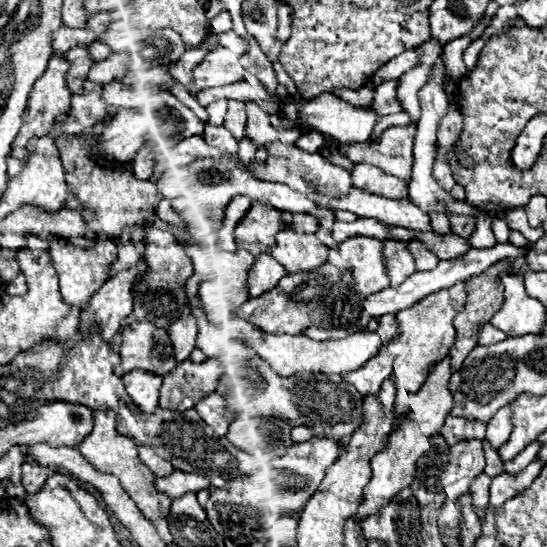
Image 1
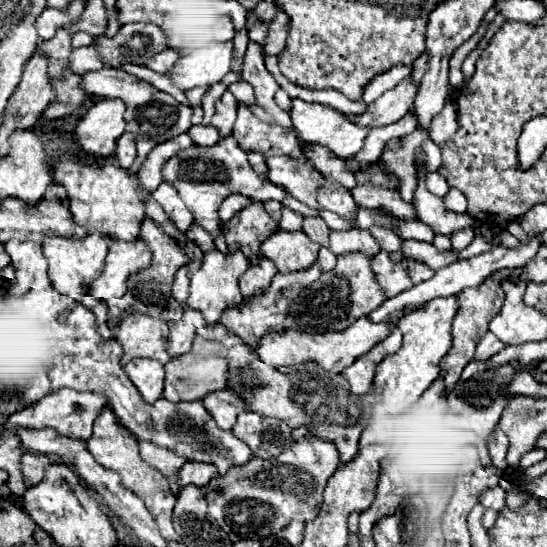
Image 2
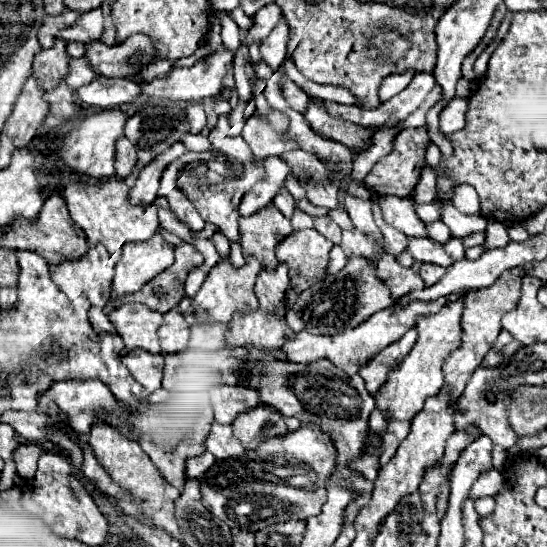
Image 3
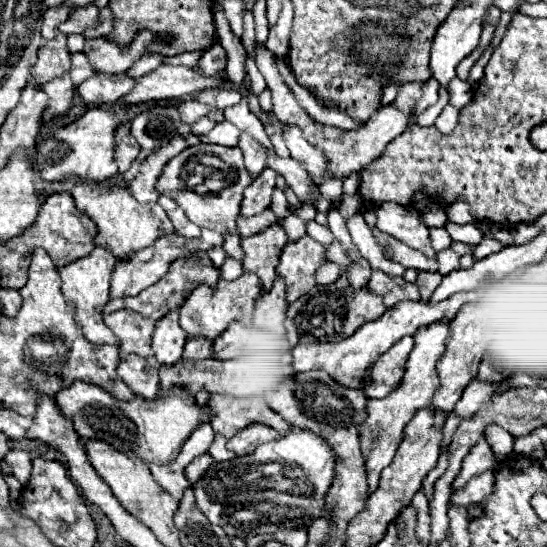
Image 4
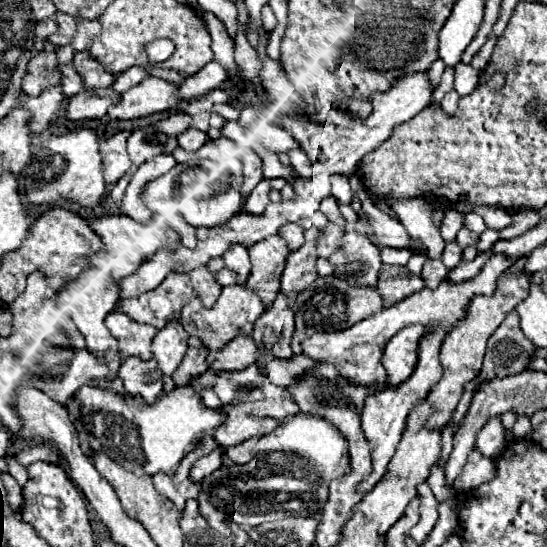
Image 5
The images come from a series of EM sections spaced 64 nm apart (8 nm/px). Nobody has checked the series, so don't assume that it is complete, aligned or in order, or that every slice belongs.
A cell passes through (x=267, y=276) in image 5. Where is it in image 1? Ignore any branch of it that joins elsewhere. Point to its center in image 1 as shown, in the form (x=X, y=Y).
(x=257, y=233)

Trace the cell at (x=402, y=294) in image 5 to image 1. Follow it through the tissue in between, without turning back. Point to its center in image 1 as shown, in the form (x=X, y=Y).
(x=400, y=263)

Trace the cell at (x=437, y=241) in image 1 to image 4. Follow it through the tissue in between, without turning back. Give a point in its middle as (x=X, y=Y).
(x=397, y=250)

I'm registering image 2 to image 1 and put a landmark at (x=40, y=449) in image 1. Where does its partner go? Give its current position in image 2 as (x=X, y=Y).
(x=42, y=441)

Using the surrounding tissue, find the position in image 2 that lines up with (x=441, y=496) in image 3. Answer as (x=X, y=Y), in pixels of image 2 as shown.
(x=443, y=505)

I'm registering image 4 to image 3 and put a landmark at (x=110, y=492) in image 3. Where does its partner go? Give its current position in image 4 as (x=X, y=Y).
(x=105, y=498)

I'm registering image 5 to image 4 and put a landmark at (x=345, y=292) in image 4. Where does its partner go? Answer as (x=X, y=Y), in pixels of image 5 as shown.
(x=351, y=279)

